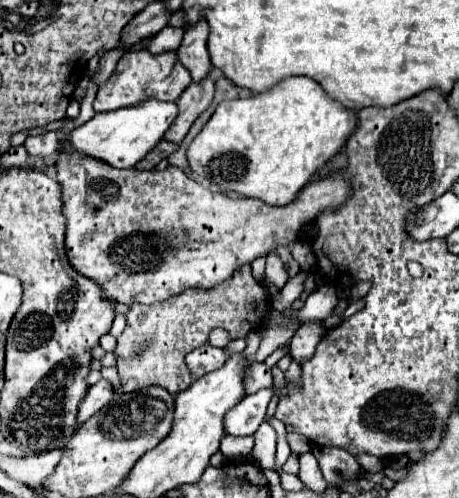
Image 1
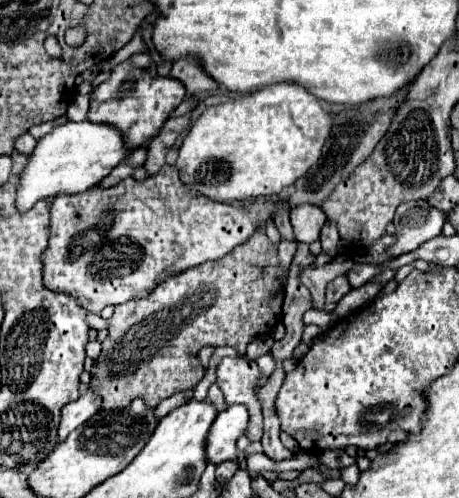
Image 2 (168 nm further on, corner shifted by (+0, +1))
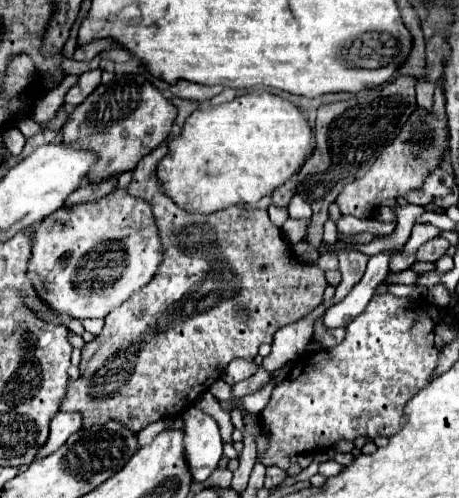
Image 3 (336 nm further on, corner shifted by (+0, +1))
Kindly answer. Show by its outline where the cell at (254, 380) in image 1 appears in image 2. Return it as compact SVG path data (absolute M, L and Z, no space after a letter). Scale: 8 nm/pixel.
M224 358L218 366L218 386L224 392L228 404L244 404L250 410L250 422L246 438L260 442L262 438L262 406L254 394L260 368L254 360L246 358Z

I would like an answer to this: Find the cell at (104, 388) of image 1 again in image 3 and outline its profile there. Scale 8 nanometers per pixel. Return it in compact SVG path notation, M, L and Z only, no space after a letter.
M58 412L54 416L54 420L50 422L50 438L46 440L46 446L42 446L38 456L42 458L42 456L58 450L58 446L62 446L62 442L66 442L66 438L72 436L74 432L78 432L80 428L82 428L80 412Z

